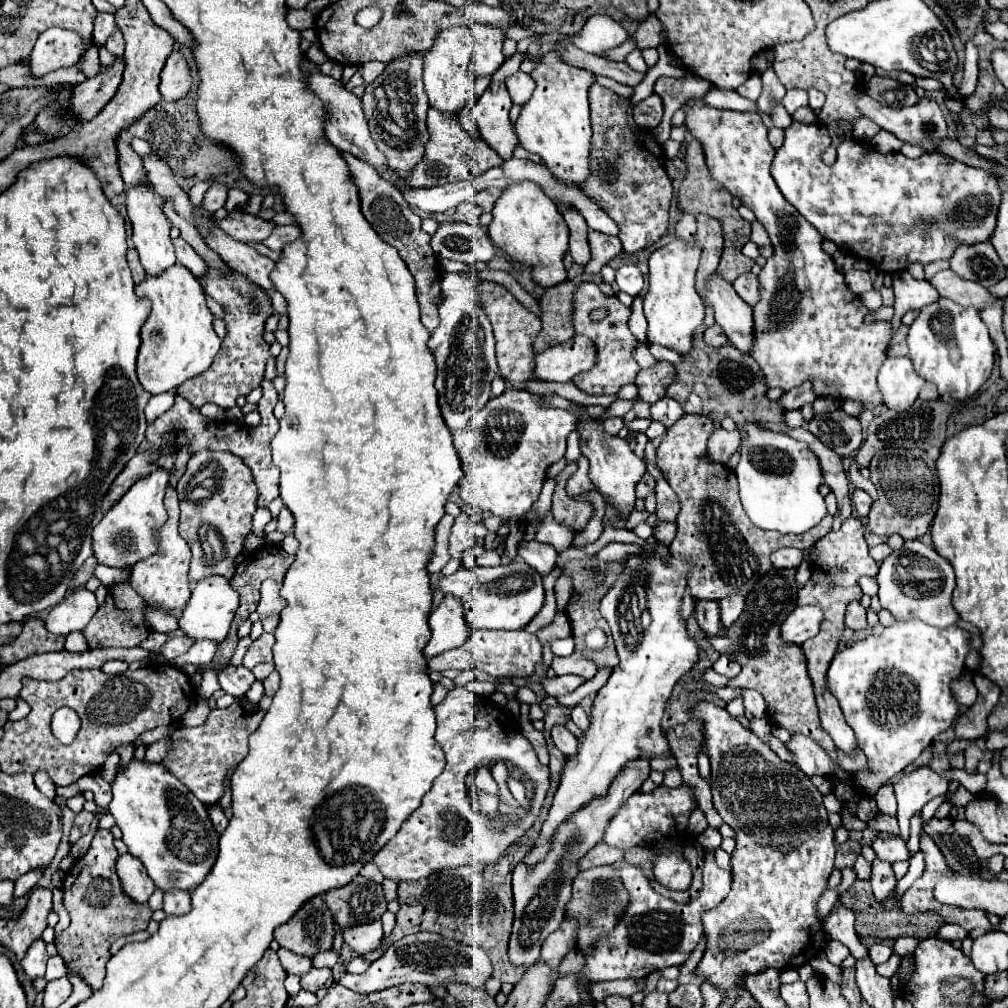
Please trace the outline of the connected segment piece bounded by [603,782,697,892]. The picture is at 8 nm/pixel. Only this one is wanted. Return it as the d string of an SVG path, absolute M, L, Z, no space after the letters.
M681 784L677 788L669 786L659 786L651 794L635 792L621 808L619 812L611 818L607 824L607 830L603 834L603 842L613 848L621 848L623 852L643 846L643 848L653 848L653 876L655 880L675 892L689 890L693 870L689 866L689 860L683 856L683 840L677 836L671 836L671 832L687 832L689 824L689 814L697 808L697 798L695 792L691 790L689 784Z

